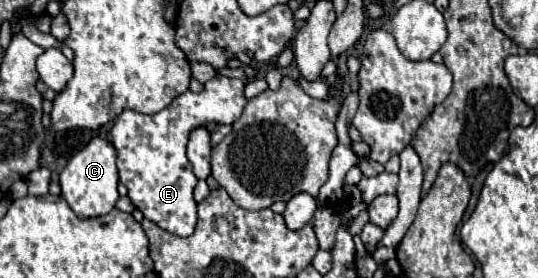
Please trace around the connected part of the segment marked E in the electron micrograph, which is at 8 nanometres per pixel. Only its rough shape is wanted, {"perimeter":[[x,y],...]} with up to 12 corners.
{"perimeter":[[214,77],[156,115],[126,109],[110,139],[146,219],[194,233],[186,157],[202,123],[234,123],[244,81]]}

